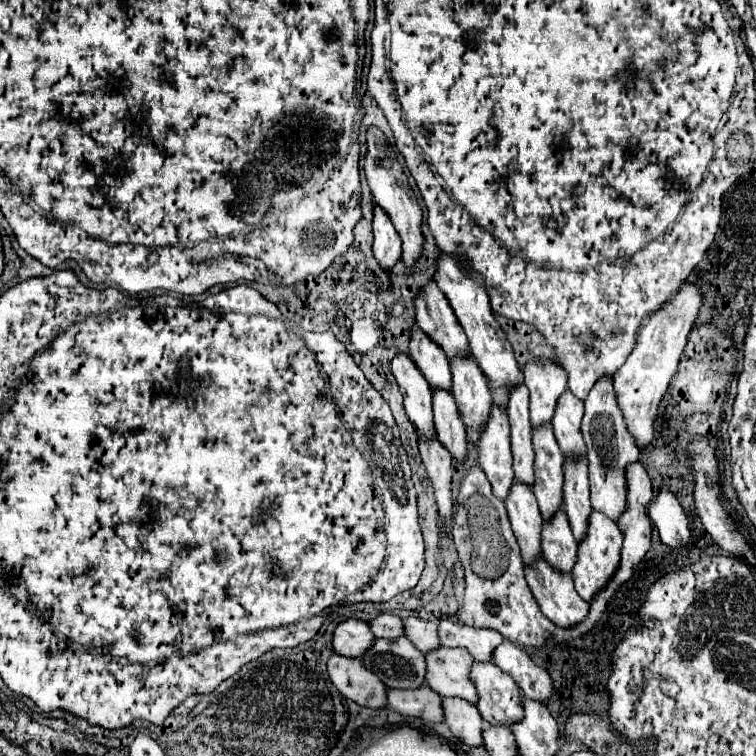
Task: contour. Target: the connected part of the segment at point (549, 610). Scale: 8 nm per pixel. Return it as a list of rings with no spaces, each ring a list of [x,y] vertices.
[[[539,555],[535,567],[525,567],[525,579],[543,615],[561,627],[571,627],[585,619],[589,603],[573,587],[571,573],[561,573]]]

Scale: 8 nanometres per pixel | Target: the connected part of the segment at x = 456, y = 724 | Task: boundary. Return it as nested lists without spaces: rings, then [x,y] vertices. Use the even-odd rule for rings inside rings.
[[[445,697],[443,717],[457,739],[461,739],[467,745],[483,745],[481,737],[483,719],[473,703],[467,703],[465,699],[459,697]]]

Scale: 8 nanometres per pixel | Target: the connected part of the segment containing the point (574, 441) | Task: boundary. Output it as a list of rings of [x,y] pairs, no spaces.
[[[567,389],[555,407],[555,415],[551,419],[555,439],[565,453],[565,457],[585,455],[585,441],[581,435],[581,417],[583,417],[583,401],[571,395]]]

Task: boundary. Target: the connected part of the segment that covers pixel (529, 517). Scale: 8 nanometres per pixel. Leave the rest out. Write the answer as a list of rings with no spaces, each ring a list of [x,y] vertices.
[[[515,479],[515,483],[511,485],[511,491],[505,499],[505,507],[507,507],[507,513],[509,513],[511,527],[513,527],[513,533],[517,537],[517,543],[521,547],[523,563],[533,563],[535,557],[541,551],[541,523],[543,523],[543,517],[539,515],[539,505],[535,503],[535,495],[533,495],[531,487],[527,483],[519,483],[519,479]]]

